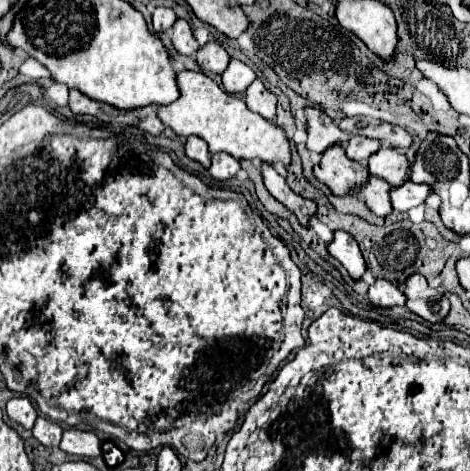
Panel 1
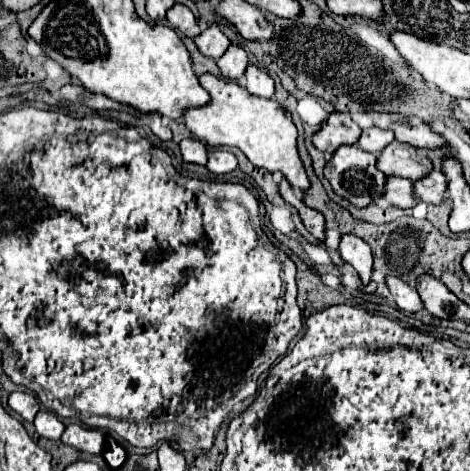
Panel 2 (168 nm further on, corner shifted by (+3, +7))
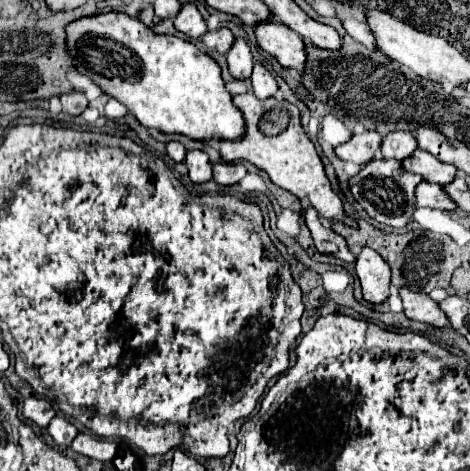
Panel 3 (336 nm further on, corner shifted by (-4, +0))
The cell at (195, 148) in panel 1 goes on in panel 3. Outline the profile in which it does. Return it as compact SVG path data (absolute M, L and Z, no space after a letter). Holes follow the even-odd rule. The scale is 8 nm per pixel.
M190 150L186 154L184 162L186 162L192 182L200 184L200 182L208 182L212 178L212 164L208 160L208 154L204 154L202 150Z

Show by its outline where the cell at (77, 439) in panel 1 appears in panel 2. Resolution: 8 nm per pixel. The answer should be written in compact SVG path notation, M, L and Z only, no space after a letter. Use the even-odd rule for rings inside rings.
M71 423L65 433L61 435L61 441L65 445L71 445L79 451L85 451L85 453L101 453L103 451L103 445L105 445L105 433L101 429L89 429L89 427L83 427L79 423Z

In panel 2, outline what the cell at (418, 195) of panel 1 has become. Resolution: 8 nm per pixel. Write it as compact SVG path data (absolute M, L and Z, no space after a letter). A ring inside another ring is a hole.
M431 171L427 177L415 181L415 195L433 205L441 205L447 199L447 177L441 171Z

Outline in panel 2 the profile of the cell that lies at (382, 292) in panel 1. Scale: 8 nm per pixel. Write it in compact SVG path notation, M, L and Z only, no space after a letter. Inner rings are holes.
M387 277L387 287L401 311L417 313L423 309L423 301L421 301L419 293L413 287L409 287L405 281L401 281L397 277Z

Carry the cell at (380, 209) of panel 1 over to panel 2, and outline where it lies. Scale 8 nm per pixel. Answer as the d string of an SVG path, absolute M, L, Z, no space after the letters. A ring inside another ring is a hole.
M389 177L385 185L385 199L395 207L415 207L419 199L413 193L413 181L403 177Z

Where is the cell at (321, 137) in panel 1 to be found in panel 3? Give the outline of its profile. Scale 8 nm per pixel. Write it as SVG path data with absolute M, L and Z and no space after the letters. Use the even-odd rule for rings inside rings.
M366 130L362 134L352 134L352 138L340 146L334 148L336 156L340 160L352 160L354 164L364 166L368 160L378 156L382 136L374 130Z

